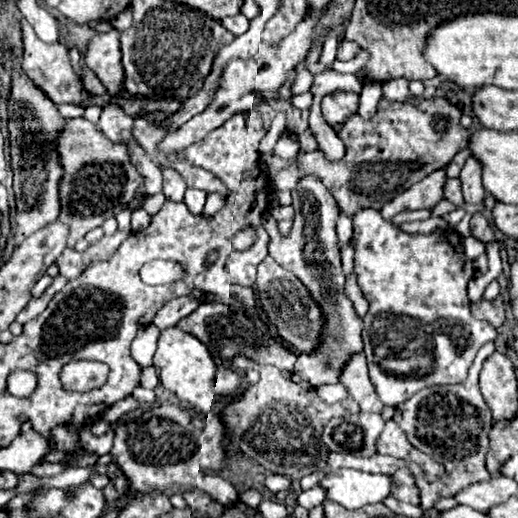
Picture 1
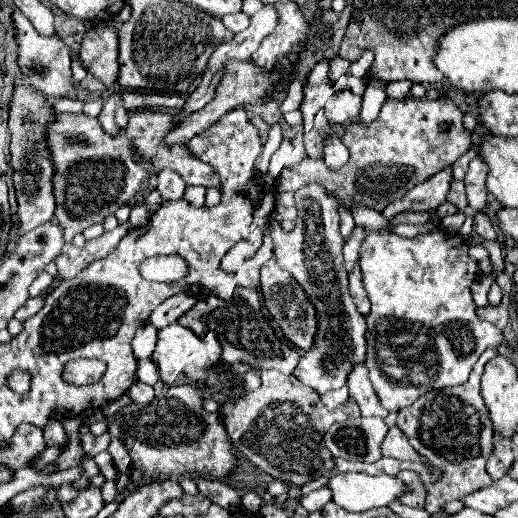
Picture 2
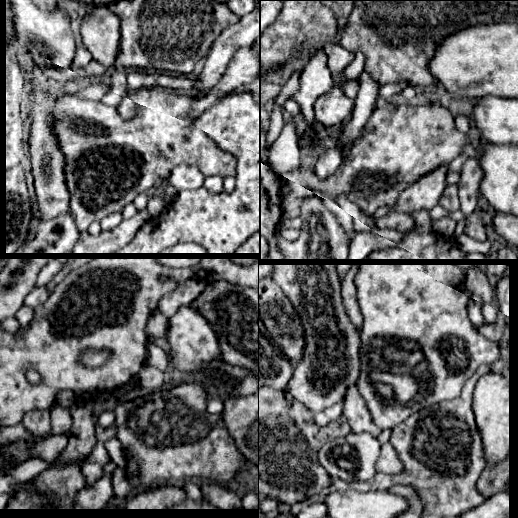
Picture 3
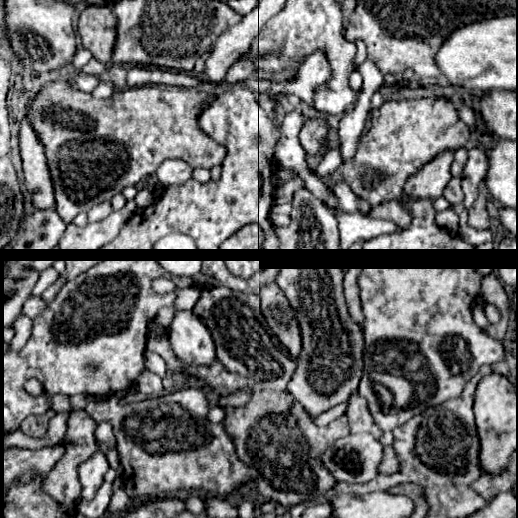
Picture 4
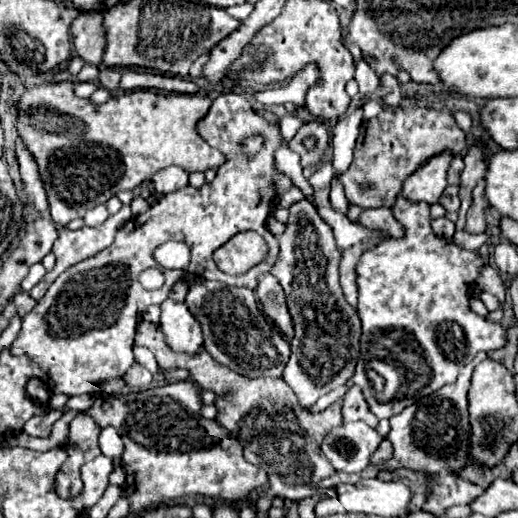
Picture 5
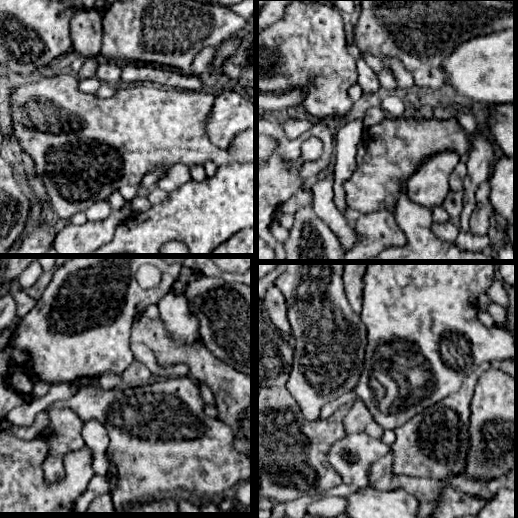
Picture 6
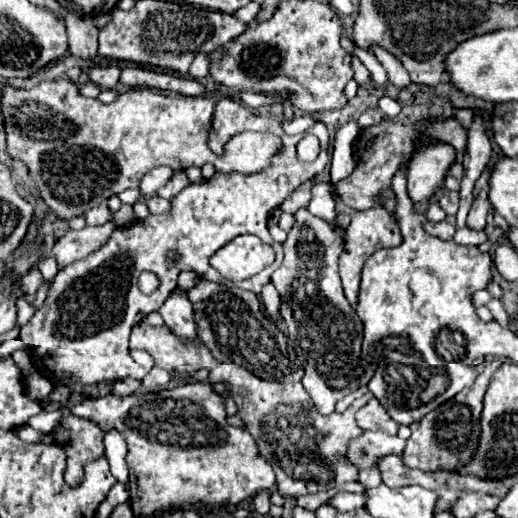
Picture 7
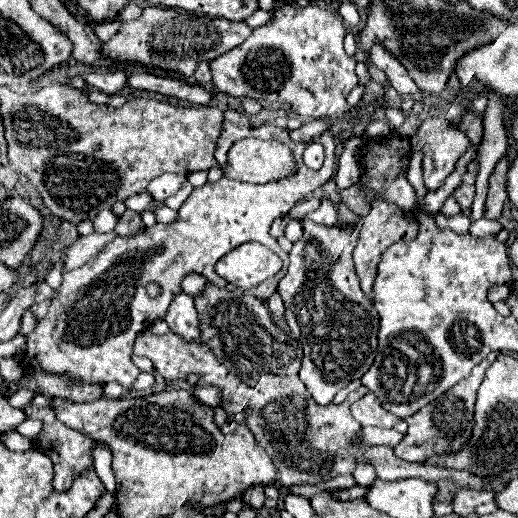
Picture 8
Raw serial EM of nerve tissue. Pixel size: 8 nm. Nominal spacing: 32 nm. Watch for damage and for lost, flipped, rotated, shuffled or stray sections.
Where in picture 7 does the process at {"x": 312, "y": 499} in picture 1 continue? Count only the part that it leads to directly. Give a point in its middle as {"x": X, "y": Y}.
{"x": 343, "y": 501}

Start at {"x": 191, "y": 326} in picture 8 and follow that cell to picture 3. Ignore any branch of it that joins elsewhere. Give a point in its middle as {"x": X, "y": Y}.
{"x": 194, "y": 344}

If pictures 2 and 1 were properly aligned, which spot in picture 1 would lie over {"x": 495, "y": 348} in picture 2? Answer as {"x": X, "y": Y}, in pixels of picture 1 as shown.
{"x": 494, "y": 345}

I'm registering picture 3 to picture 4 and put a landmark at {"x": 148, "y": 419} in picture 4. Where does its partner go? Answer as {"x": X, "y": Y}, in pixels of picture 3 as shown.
{"x": 150, "y": 411}

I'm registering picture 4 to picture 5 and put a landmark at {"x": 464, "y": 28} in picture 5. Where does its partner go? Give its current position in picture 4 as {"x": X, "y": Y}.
{"x": 468, "y": 21}

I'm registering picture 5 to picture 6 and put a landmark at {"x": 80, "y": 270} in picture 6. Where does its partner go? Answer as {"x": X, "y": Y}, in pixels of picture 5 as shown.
{"x": 82, "y": 273}

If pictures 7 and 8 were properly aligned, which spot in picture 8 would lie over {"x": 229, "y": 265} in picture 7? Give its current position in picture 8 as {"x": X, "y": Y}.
{"x": 233, "y": 272}

